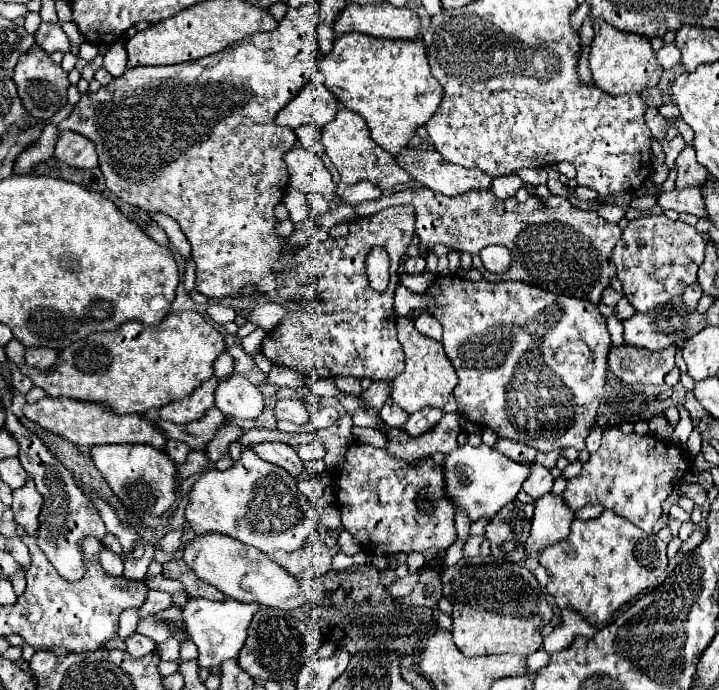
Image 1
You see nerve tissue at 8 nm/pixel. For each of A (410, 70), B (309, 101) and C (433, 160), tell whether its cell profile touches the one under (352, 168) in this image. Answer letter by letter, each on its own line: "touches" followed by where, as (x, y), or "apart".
A: touches (368, 129)
B: touches (333, 118)
C: touches (402, 168)

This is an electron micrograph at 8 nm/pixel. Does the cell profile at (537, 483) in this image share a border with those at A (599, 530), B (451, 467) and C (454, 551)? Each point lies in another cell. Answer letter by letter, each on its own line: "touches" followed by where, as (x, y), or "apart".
A: apart
B: touches (527, 476)
C: apart

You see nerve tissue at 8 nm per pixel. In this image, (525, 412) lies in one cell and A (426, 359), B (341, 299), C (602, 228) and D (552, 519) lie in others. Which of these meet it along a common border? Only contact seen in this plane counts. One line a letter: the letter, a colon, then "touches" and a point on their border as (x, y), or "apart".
A: touches (451, 365)
B: touches (393, 300)
C: touches (540, 288)
D: apart

